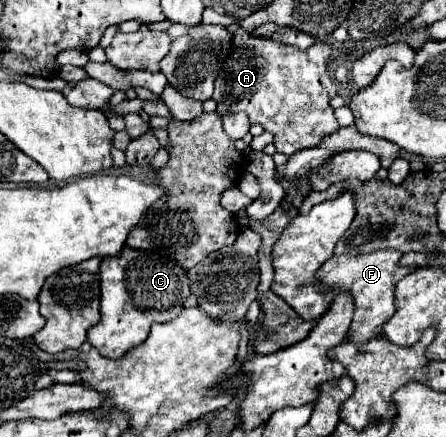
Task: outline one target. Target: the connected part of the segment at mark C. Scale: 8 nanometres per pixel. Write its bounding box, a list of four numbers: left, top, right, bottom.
[86,246,190,360]

